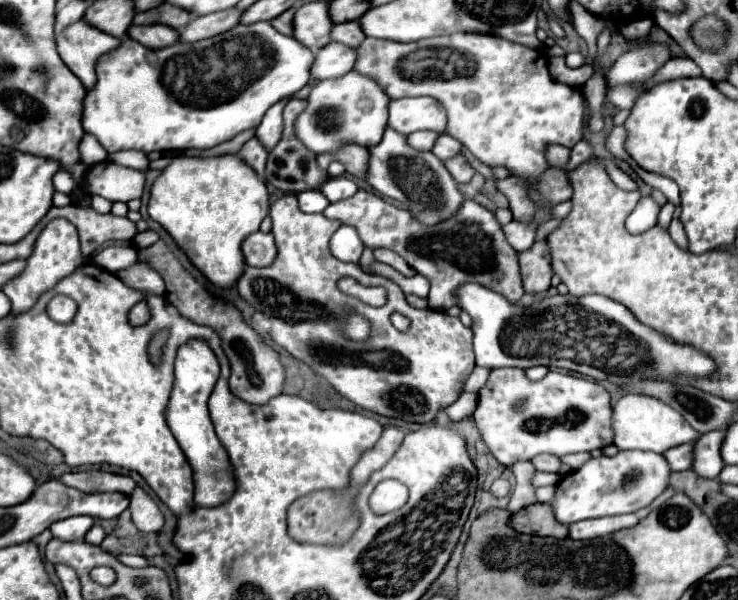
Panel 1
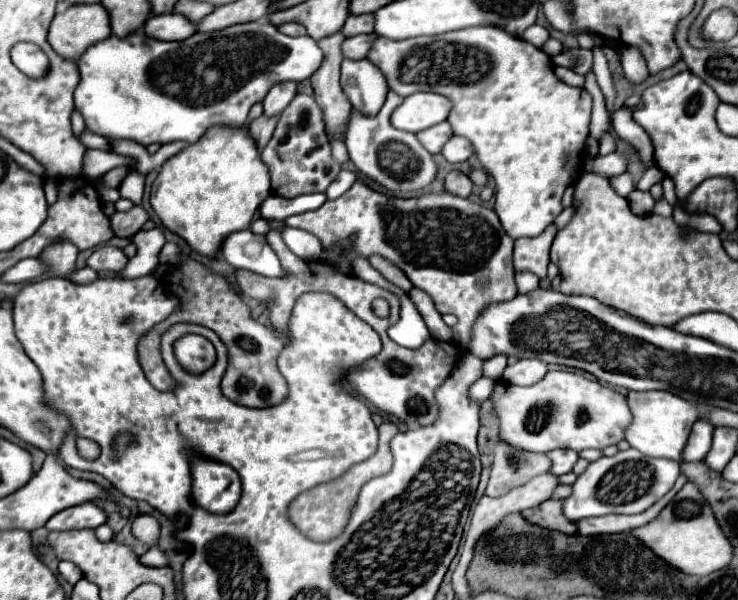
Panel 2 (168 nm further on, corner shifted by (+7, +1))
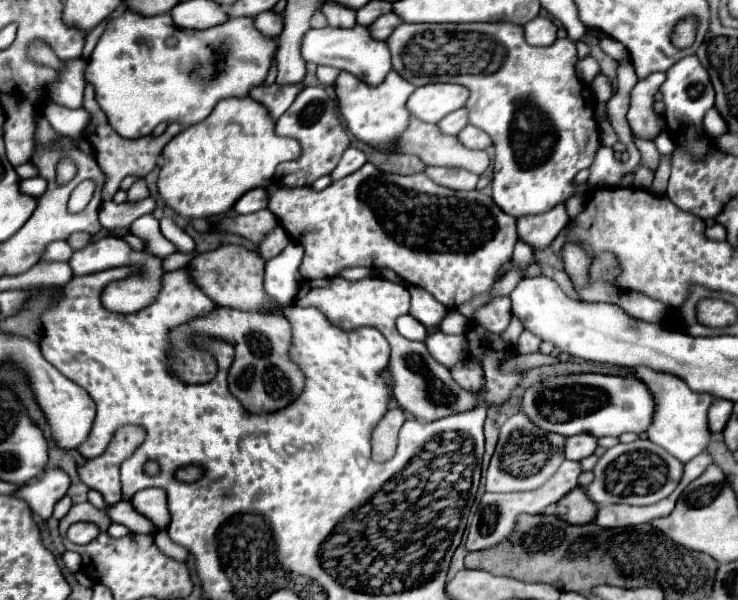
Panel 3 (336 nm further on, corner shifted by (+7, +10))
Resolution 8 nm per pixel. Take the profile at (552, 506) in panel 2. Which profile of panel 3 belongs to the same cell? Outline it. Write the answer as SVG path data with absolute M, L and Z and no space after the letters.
M573 488L557 502L557 516L569 524L587 524L595 518L597 506L587 500L583 488Z

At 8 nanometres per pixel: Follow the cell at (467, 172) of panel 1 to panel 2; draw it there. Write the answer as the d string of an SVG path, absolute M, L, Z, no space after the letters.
M451 171L451 173L445 177L445 191L451 193L451 195L469 197L469 195L471 195L471 189L473 189L473 183L471 183L471 179L469 179L465 173Z

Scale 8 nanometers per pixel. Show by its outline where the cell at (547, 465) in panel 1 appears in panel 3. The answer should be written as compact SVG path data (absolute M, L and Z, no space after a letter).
M577 434L565 440L565 458L567 460L583 460L593 454L597 448L597 438L587 434Z

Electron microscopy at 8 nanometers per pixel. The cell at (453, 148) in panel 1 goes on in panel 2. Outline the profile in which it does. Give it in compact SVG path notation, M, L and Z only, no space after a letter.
M451 137L441 153L445 155L447 161L459 163L459 161L467 161L471 155L475 155L475 149L465 137Z

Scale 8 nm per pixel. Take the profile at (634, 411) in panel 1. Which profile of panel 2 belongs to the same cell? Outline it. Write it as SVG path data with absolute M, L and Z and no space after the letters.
M629 391L627 399L633 413L633 423L625 433L629 445L647 457L681 461L692 426L698 419L696 405L669 391Z

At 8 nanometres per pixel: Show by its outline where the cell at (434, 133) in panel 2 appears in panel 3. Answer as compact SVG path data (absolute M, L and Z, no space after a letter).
M463 108L451 112L449 116L445 116L445 118L441 118L441 120L437 122L437 128L439 128L443 134L451 134L451 136L459 134L465 126L467 126L467 112L465 112Z

